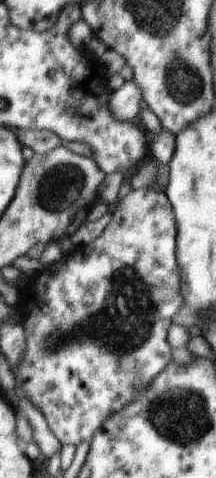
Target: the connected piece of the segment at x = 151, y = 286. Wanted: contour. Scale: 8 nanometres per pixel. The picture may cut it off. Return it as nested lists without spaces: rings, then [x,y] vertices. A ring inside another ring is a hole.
[[[128,187],[113,207],[113,215],[103,233],[93,242],[75,247],[51,268],[45,269],[43,273],[33,275],[23,282],[20,290],[22,292],[21,302],[18,308],[22,317],[21,324],[26,330],[28,345],[24,356],[18,367],[17,380],[22,382],[25,392],[31,400],[43,411],[48,420],[51,430],[60,440],[61,444],[74,444],[91,441],[94,434],[100,430],[104,422],[116,412],[124,409],[135,400],[138,392],[145,390],[153,379],[171,363],[171,346],[167,340],[167,332],[173,324],[173,318],[183,306],[183,294],[181,294],[181,272],[177,264],[177,223],[173,214],[172,202],[166,192],[155,189],[133,189]]]

